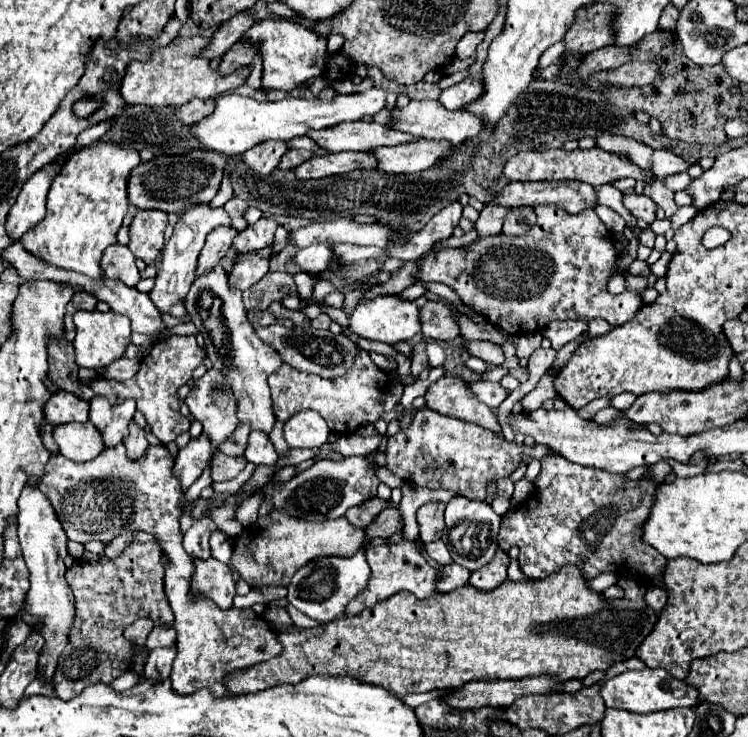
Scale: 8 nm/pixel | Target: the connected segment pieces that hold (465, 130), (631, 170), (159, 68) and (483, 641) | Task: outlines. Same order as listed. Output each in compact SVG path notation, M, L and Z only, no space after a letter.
M411 101L405 109L393 109L395 123L391 125L397 131L409 133L417 139L431 139L431 141L447 141L453 145L467 143L469 139L477 137L483 131L483 119L469 113L469 111L449 111L439 101Z
M599 147L593 149L575 149L575 151L565 151L565 149L547 149L547 151L523 151L507 159L503 173L511 181L583 181L593 187L613 183L623 177L633 177L635 181L655 181L655 175L651 171L645 171L637 167L631 159L603 151Z
M177 37L169 47L161 47L153 53L151 61L131 61L123 83L121 83L121 97L129 105L171 105L181 107L191 99L211 99L233 91L245 83L249 77L251 67L241 67L231 75L219 75L217 69L211 67L211 61L201 55L201 51L209 45L207 37Z
M565 565L561 567L561 571L555 571L553 577L547 577L543 581L503 581L497 589L493 591L479 591L471 585L465 585L465 587L459 587L457 591L451 591L451 593L433 593L429 599L415 599L415 595L409 595L409 593L397 593L381 603L375 603L373 607L361 611L359 615L355 617L341 617L341 619L335 619L335 621L329 621L325 623L323 627L315 627L315 629L299 629L299 627L291 627L287 631L279 631L275 629L281 645L283 645L283 653L275 659L269 659L269 661L263 661L263 663L257 663L253 665L251 669L245 669L245 671L239 671L239 673L231 673L229 675L229 683L227 683L227 689L229 689L229 695L239 695L239 693L253 693L253 691L263 691L265 687L275 687L275 685L283 685L283 683L297 683L305 677L311 677L311 675L349 675L353 679L359 679L359 681L365 681L365 683L375 683L375 685L381 685L385 687L391 695L397 695L399 699L405 695L405 693L427 693L427 691L433 691L433 689L457 689L469 681L475 681L475 679L521 679L521 677L527 677L527 675L547 675L547 677L557 677L561 681L569 681L569 679L583 679L587 677L589 673L593 671L607 671L615 661L621 661L621 659L631 659L635 657L635 651L637 647L643 643L643 639L653 631L655 623L657 623L657 611L653 611L643 595L645 595L647 587L641 583L639 587L639 593L635 599L629 599L629 597L623 597L623 599L605 599L603 593L597 593L589 587L589 583L583 579L581 571L573 565Z

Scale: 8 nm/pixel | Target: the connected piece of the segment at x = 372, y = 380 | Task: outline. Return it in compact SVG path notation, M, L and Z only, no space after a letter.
M361 351L361 355L357 355L357 363L347 371L347 375L339 375L337 379L323 379L319 375L283 365L275 373L271 373L267 381L271 387L273 413L283 423L289 419L289 415L295 415L297 411L313 409L323 415L331 433L353 435L359 427L363 427L367 423L375 423L377 419L391 423L401 417L401 411L395 411L395 409L385 411L385 407L381 403L381 395L389 389L389 375L387 375L387 371L379 369L371 361L367 351Z

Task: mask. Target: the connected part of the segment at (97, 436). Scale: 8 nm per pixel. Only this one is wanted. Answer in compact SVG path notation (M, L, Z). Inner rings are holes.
M91 421L55 427L53 437L61 449L61 455L77 463L95 459L105 449L105 443L101 443L101 433Z

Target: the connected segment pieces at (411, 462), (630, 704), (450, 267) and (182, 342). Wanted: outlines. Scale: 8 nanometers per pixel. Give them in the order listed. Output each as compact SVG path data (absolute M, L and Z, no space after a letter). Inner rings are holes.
M423 407L415 413L409 431L399 431L389 437L387 469L409 485L427 489L451 489L461 497L483 501L491 481L509 477L521 463L529 465L531 459L541 461L549 453L549 447L509 443L501 433L485 431L473 423L451 419L429 407Z
M645 667L641 671L625 671L617 677L607 679L601 685L601 697L605 699L605 705L613 709L623 709L631 713L651 713L675 707L695 707L699 693L695 687L689 687L683 681L675 679L669 671Z
M535 205L533 211L537 215L537 223L525 235L499 233L491 237L481 237L457 249L445 247L439 251L431 251L417 261L405 261L399 271L391 273L391 279L387 283L371 285L363 299L375 299L377 295L401 295L403 289L415 285L417 281L437 281L449 285L465 305L485 315L489 323L497 325L509 335L525 335L529 331L539 331L547 327L547 323L553 319L579 319L585 323L593 319L605 319L613 327L633 319L633 315L643 305L640 295L628 290L618 295L609 295L607 291L607 281L611 277L611 267L617 259L617 251L613 247L611 233L597 217L597 213L589 209L571 215L565 209L553 205Z
M171 335L169 339L155 343L153 351L141 361L139 373L127 381L111 381L111 379L101 379L93 381L91 389L95 395L105 395L113 405L121 403L125 399L133 399L137 403L137 409L143 411L149 427L153 429L153 435L161 443L173 441L179 433L189 429L189 419L179 413L179 397L177 391L181 385L185 385L191 379L191 373L197 365L201 365L205 359L205 351L197 345L195 337L179 337Z

